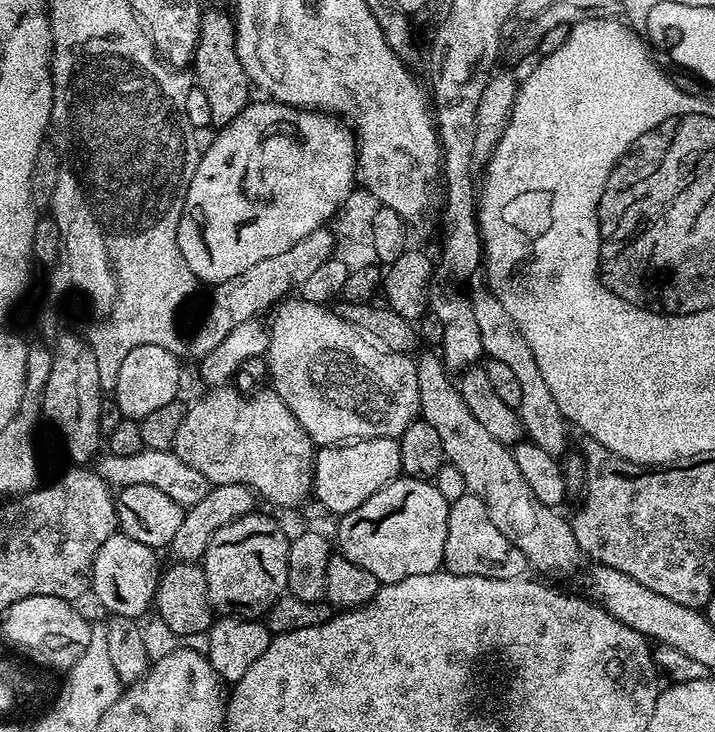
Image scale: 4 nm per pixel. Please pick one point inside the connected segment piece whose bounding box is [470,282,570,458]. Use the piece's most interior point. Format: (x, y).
(542, 423)

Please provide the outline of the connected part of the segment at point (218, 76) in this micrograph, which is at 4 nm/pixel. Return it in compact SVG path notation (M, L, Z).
M205 7L200 13L200 29L198 30L198 42L196 43L196 55L194 57L194 80L206 94L210 105L210 118L217 129L226 127L242 110L248 107L250 97L248 88L250 81L246 70L242 66L242 58L238 58L236 49L236 22L224 12L216 8Z

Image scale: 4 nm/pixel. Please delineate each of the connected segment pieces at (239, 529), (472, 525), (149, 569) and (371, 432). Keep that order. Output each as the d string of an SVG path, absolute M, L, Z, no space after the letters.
M253 510L247 516L234 518L222 526L210 538L204 551L202 567L208 583L208 597L213 609L220 614L231 614L245 618L260 618L271 608L279 596L285 595L288 587L288 542L289 533L280 529L276 520L268 516L259 516L259 511Z
M471 494L451 501L446 518L446 546L443 567L459 576L481 576L499 580L519 580L529 567L528 559L490 522L486 506Z
M117 534L106 538L92 563L90 573L90 592L100 599L100 604L113 616L130 616L140 618L147 608L153 607L156 599L158 568L156 572L157 553L134 538Z
M288 298L275 309L276 317L270 321L270 331L268 333L268 372L272 375L270 388L280 396L282 402L289 408L294 418L301 423L302 429L306 432L313 444L316 446L327 446L329 444L339 444L341 442L351 442L353 440L369 440L375 436L391 436L398 438L410 426L412 421L420 416L420 399L418 398L418 374L416 373L416 360L411 355L403 352L395 352L378 342L368 332L364 332L358 326L354 326L348 320L343 320L339 314L331 307L323 304L315 304L303 298L292 300Z

